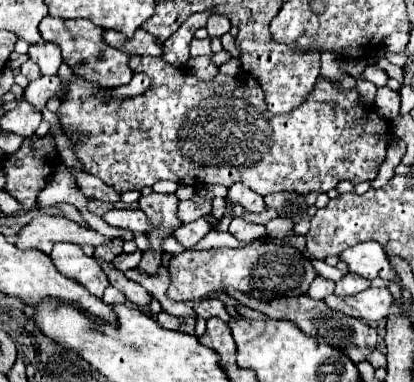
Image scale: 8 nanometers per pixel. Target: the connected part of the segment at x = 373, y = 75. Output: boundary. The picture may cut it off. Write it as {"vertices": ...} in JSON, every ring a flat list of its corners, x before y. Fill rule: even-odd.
{"vertices":[[368,66,366,72,364,72,364,78,374,82,376,86,386,86,386,80,388,80,388,74,386,70,382,70,380,66]]}

